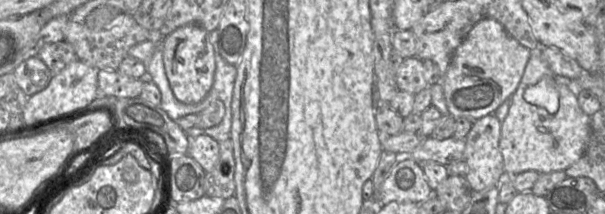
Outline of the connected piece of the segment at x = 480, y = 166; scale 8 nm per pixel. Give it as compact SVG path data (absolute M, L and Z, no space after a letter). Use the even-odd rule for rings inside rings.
M494 114L473 121L465 138L466 180L473 193L499 186L505 177L500 151L501 123Z

